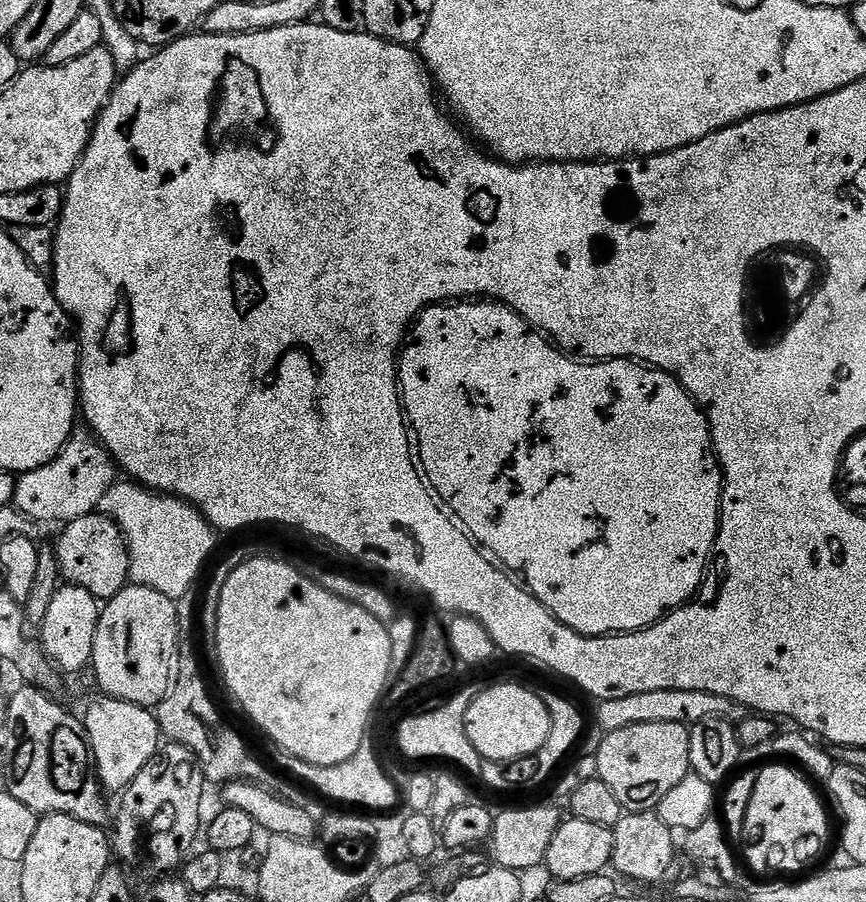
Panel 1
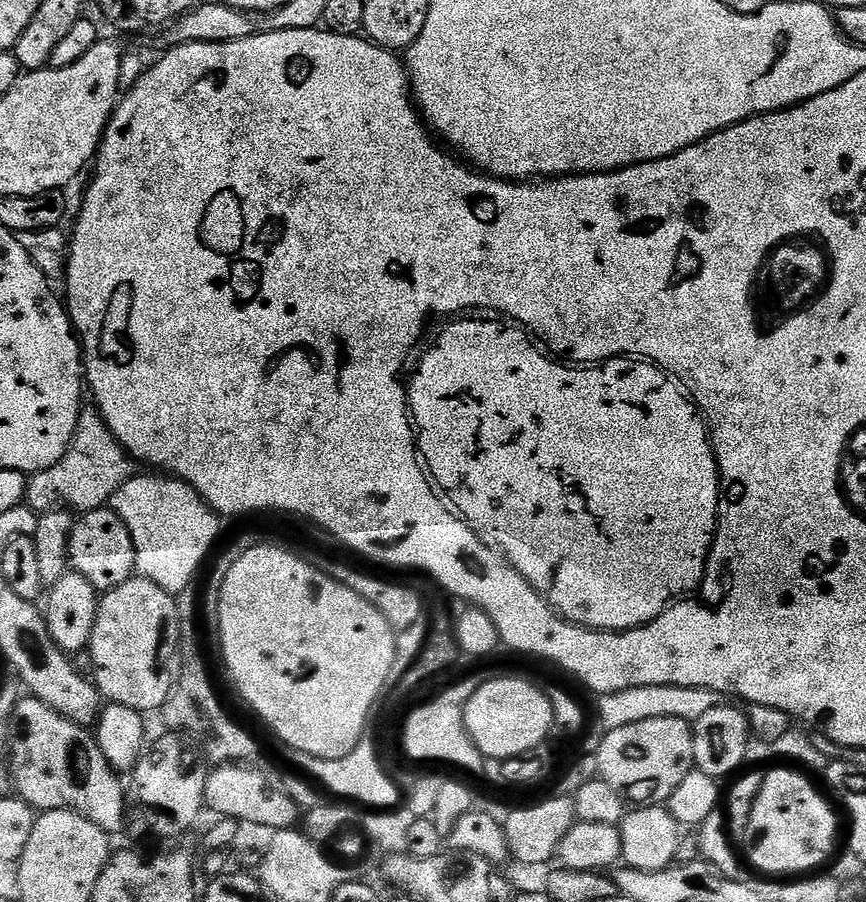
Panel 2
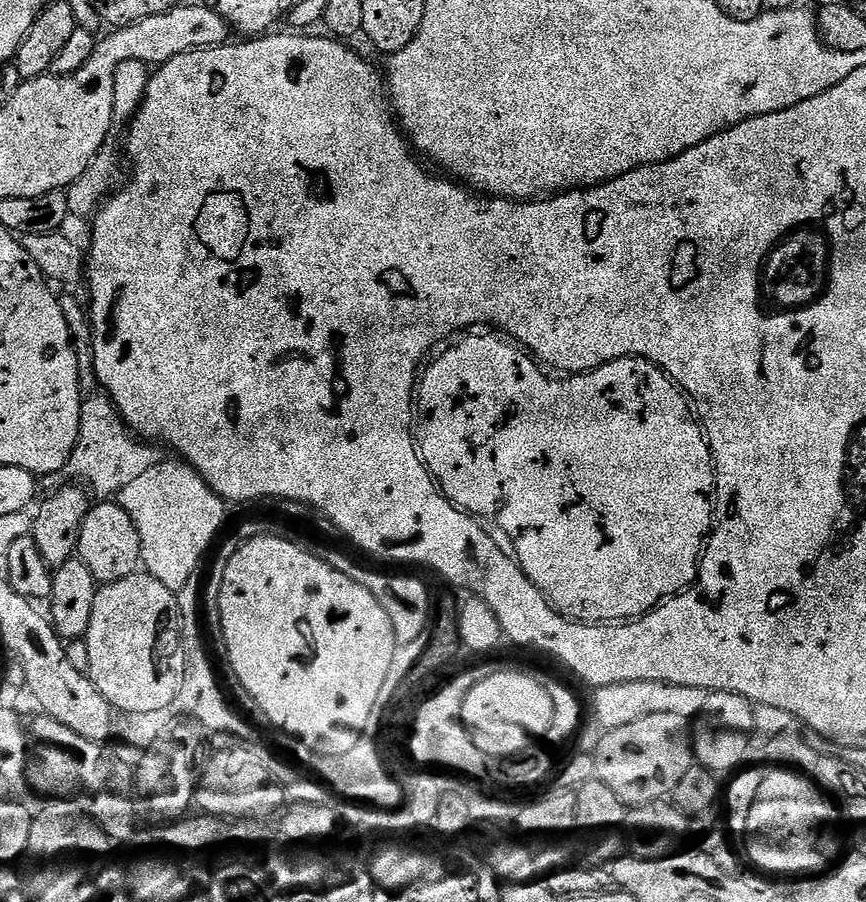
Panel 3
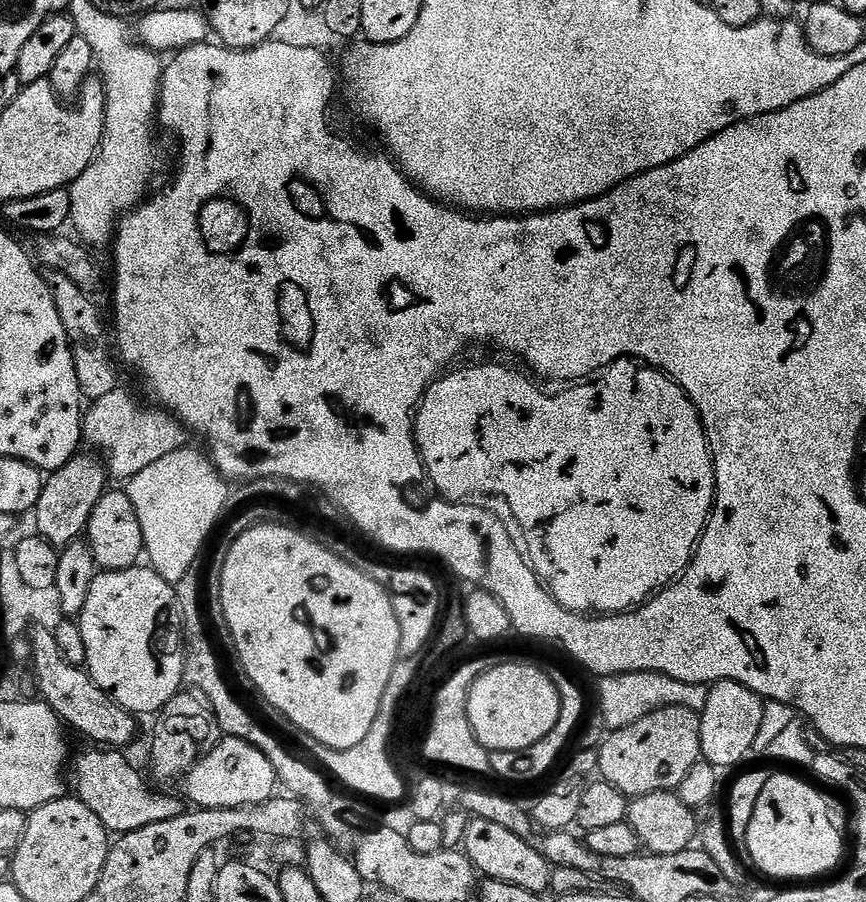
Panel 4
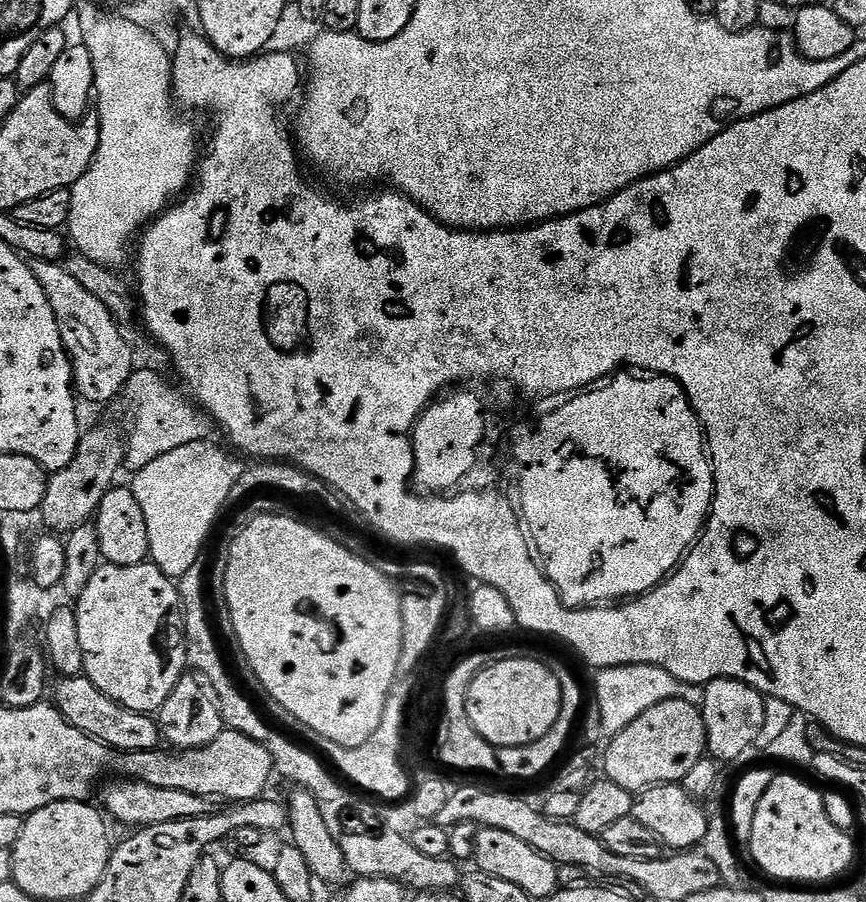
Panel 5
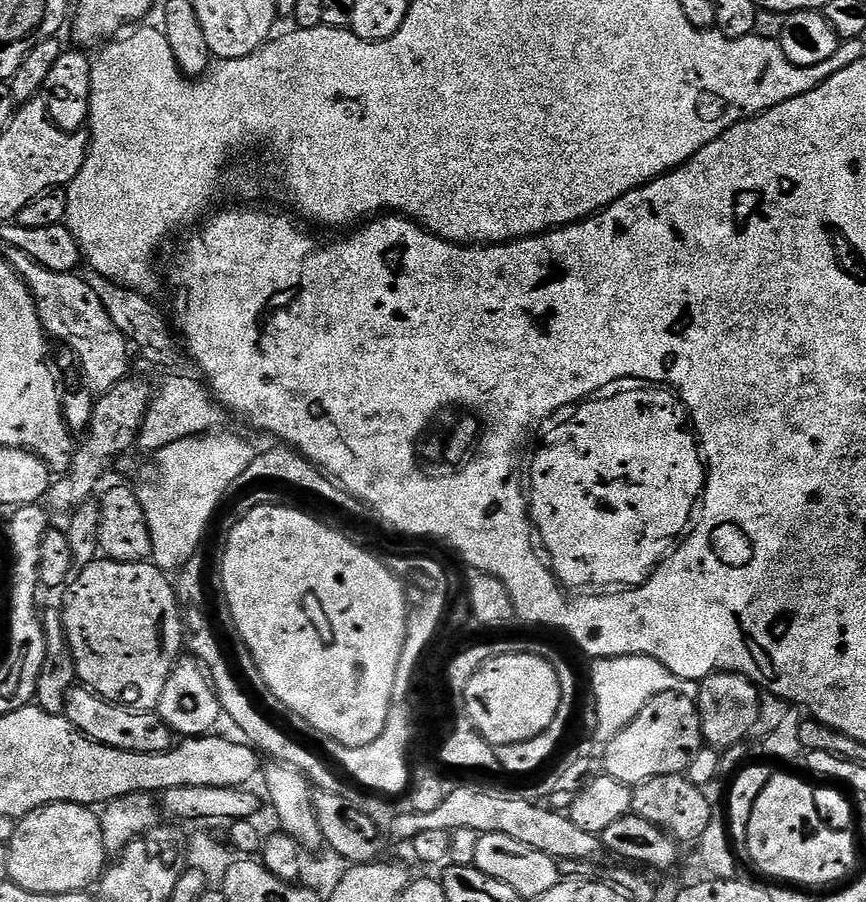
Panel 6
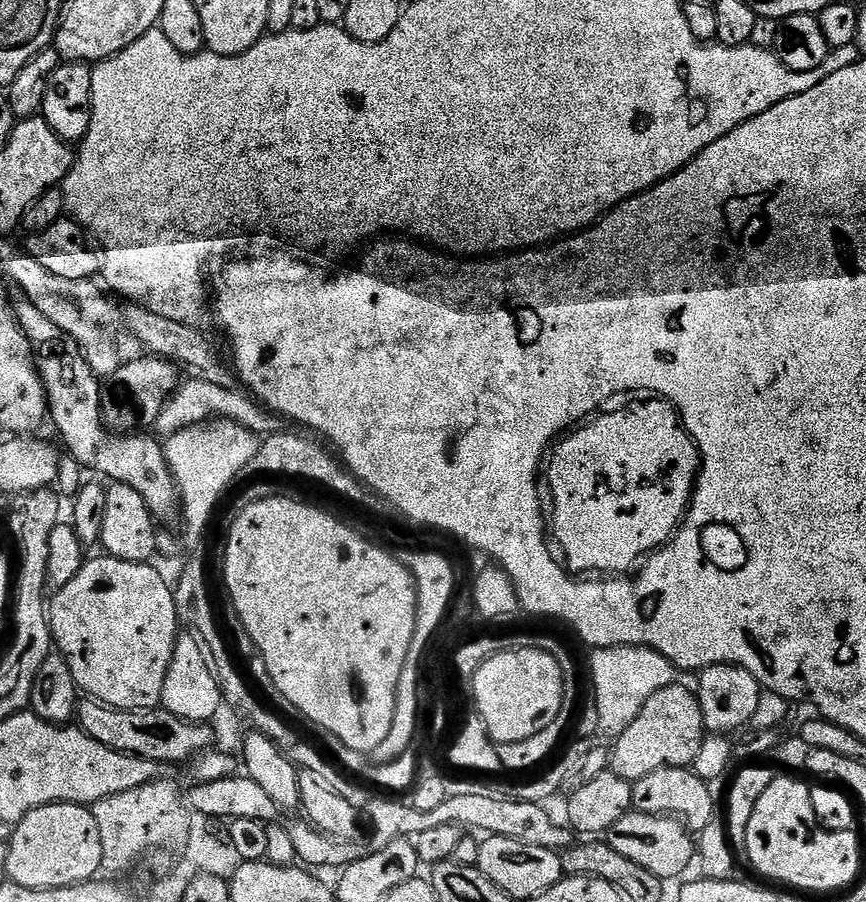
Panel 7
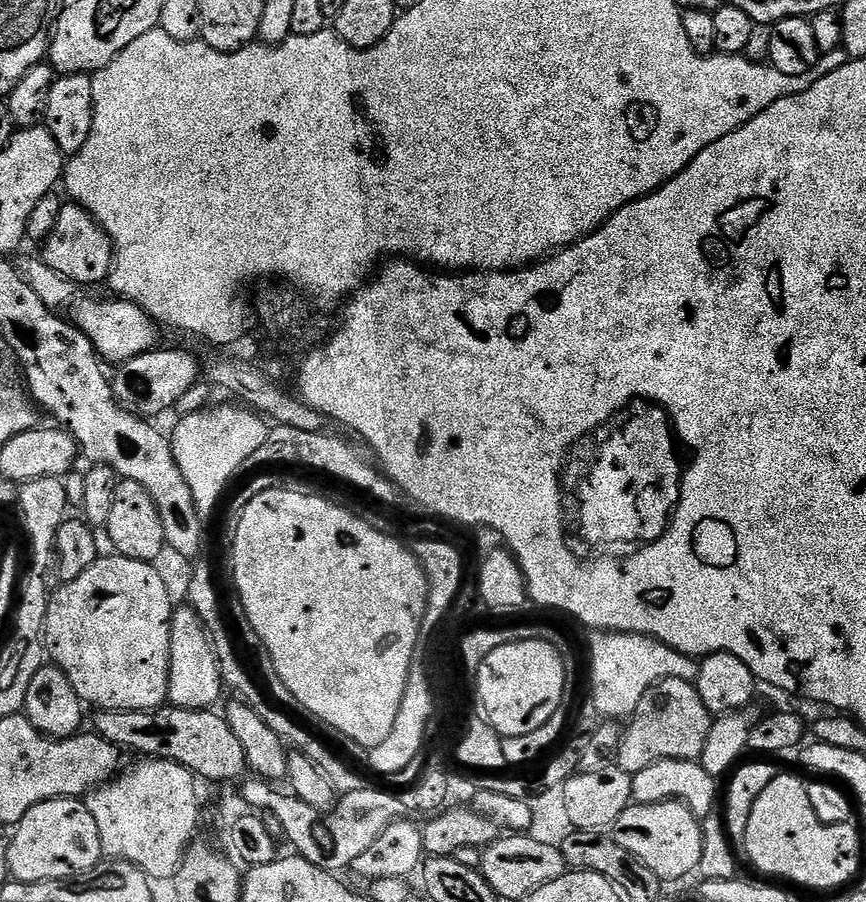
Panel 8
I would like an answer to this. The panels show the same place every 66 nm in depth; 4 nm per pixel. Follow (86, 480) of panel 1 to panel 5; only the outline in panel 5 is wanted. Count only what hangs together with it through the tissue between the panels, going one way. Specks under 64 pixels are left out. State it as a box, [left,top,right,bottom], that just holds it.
[118,366,211,471]

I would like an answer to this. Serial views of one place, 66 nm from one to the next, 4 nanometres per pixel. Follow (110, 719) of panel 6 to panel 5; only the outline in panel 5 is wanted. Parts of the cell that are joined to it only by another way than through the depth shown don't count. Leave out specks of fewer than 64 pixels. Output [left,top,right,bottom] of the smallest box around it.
[54,674,161,753]

